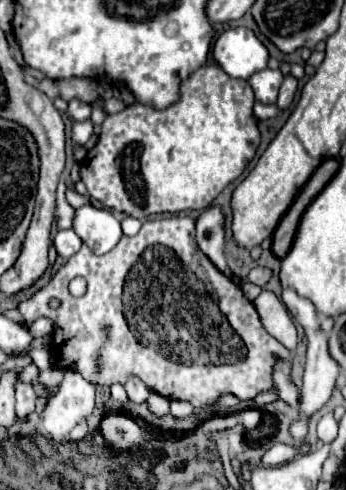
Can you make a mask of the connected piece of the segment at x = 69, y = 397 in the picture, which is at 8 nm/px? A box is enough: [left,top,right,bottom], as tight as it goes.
[39,372,95,436]

